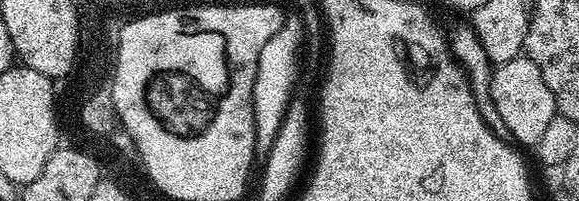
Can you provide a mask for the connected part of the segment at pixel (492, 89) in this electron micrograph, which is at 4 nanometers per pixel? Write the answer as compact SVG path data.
M524 56L500 63L494 70L497 71L489 82L489 98L502 124L509 129L508 137L518 147L536 147L537 142L543 140L543 132L547 132L558 117L555 96L551 88L547 88L547 80L543 80L543 74L530 58Z

